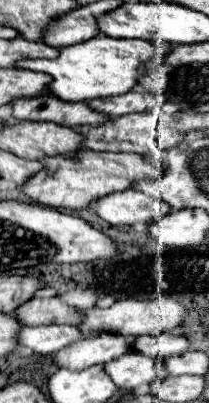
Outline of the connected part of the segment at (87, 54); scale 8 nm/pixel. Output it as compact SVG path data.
M96 35L78 45L60 47L56 59L20 59L16 67L42 71L52 77L48 83L48 93L62 101L88 101L96 97L120 95L136 85L136 71L142 63L150 59L162 59L170 51L168 43L150 43L142 39L112 39L106 35Z

